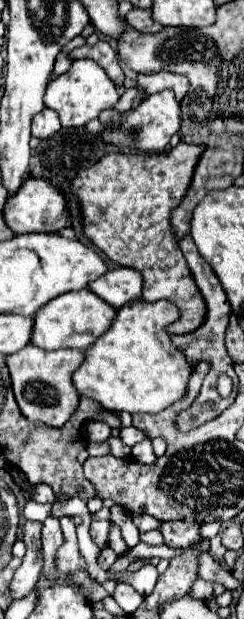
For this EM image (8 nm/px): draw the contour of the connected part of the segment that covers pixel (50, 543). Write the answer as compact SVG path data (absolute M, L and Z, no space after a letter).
M47 517L43 521L43 535L41 535L41 543L43 543L43 559L45 559L45 569L49 571L49 575L53 575L53 551L57 551L57 547L61 545L63 533L61 527L57 525L55 517Z

